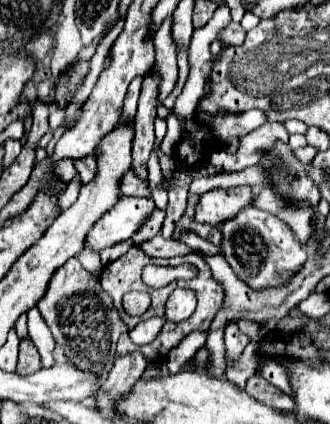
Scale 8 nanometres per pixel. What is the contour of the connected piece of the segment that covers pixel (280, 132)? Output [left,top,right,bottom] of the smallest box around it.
[208,123,289,171]

